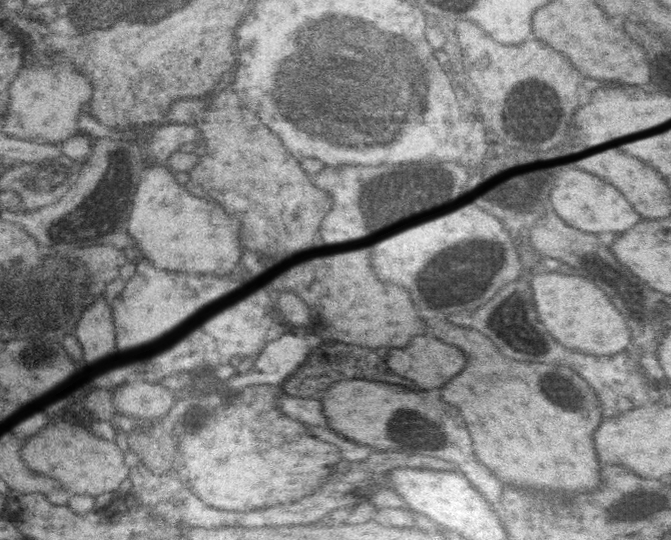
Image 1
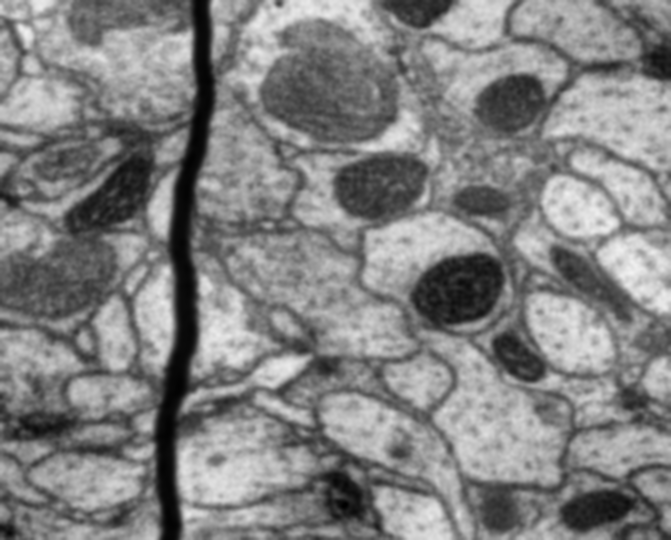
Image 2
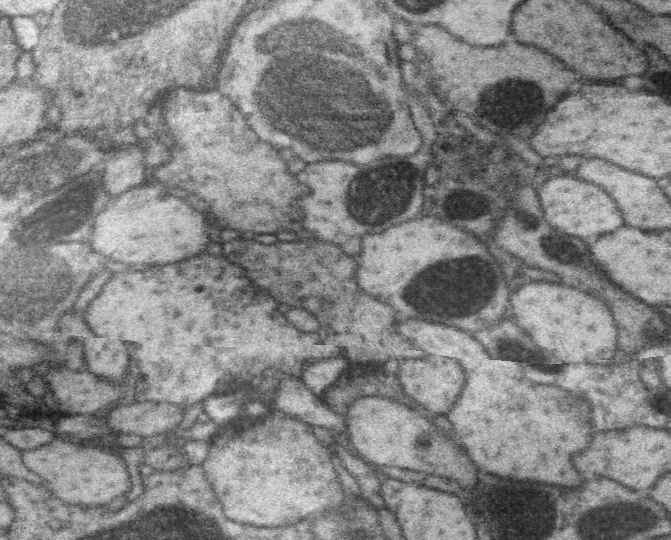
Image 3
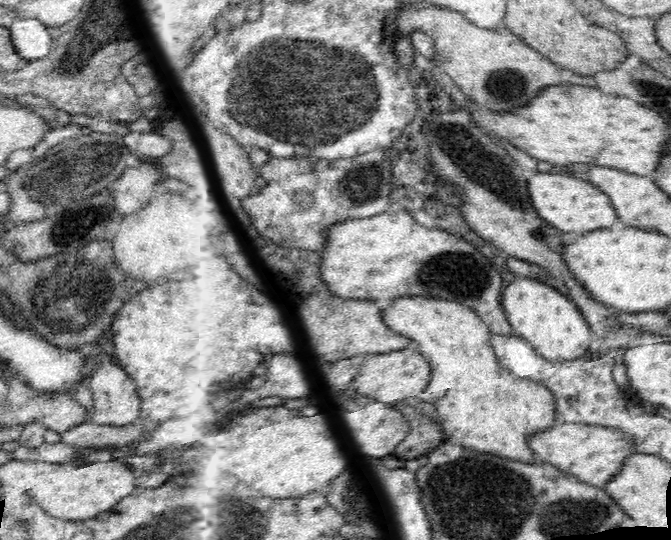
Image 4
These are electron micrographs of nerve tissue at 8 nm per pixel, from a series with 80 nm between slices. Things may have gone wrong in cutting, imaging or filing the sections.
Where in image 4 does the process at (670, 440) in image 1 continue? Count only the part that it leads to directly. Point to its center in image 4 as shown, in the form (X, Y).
(597, 454)

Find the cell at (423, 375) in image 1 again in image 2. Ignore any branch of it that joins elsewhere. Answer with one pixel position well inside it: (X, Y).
(426, 380)

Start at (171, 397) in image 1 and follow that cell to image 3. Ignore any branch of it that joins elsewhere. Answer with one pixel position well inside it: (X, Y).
(147, 420)

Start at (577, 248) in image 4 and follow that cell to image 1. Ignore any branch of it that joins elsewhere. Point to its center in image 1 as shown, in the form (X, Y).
(659, 251)

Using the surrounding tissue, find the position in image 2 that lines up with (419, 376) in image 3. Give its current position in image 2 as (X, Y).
(398, 377)

